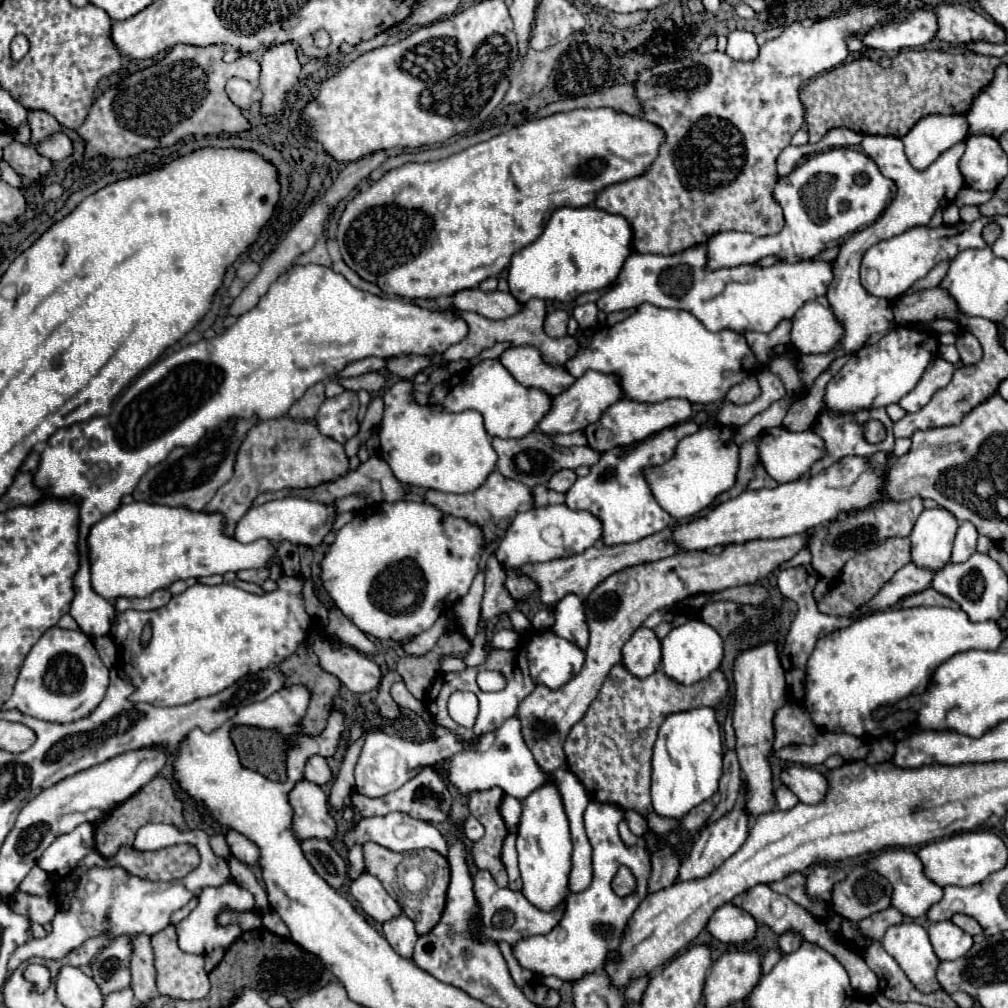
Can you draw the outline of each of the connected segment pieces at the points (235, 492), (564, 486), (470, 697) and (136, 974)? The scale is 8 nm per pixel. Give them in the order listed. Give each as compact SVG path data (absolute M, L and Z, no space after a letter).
M289 416L265 420L247 432L235 458L235 472L217 494L207 502L205 514L221 514L225 534L233 534L237 520L251 508L253 500L263 492L283 488L311 488L331 482L349 472L349 458L339 442L323 436L315 424L293 420Z
M561 470L549 480L549 488L555 492L567 492L575 480L577 480L577 474L573 470Z
M453 692L449 698L449 716L457 724L471 728L477 718L477 696L473 692Z
M145 934L131 936L133 954L131 954L131 988L137 1002L149 1002L157 994L155 986L155 966L151 940Z

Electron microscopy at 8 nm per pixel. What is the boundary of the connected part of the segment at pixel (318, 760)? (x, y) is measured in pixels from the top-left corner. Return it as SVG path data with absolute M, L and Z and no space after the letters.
M321 756L309 758L309 762L307 762L307 766L305 766L305 780L313 782L313 784L317 784L317 786L323 786L323 784L327 784L331 778L333 778L333 776L331 776L331 768L329 768L329 764L327 764L325 758L321 758Z

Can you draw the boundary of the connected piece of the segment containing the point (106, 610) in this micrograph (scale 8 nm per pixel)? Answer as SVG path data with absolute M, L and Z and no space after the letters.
M79 548L79 570L73 580L75 598L71 602L71 616L87 636L105 636L111 630L113 606L105 598L99 598L95 590L91 590L89 576L87 552Z

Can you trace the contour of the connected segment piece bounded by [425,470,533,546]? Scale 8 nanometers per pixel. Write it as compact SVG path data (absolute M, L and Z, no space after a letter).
M497 470L487 478L487 482L477 488L475 492L469 494L445 494L445 492L437 492L437 490L427 490L425 500L433 506L439 506L439 510L443 510L445 514L451 514L455 518L463 518L475 526L479 526L483 530L483 538L485 538L485 546L493 540L493 538L503 538L507 526L513 522L513 518L519 512L531 510L533 508L533 498L531 498L531 488L523 486L521 482L503 478L503 474L499 474Z

